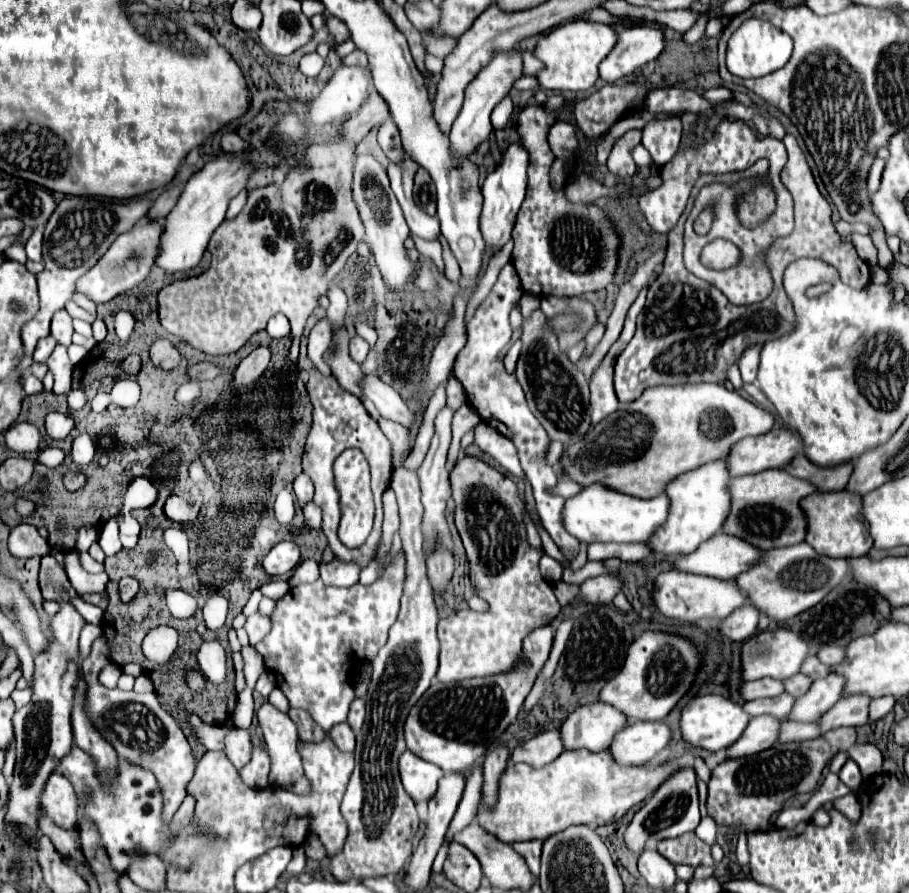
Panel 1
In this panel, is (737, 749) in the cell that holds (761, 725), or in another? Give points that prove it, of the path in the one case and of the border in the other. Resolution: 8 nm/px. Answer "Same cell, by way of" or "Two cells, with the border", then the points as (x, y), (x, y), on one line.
Same cell, by way of (753, 741)

